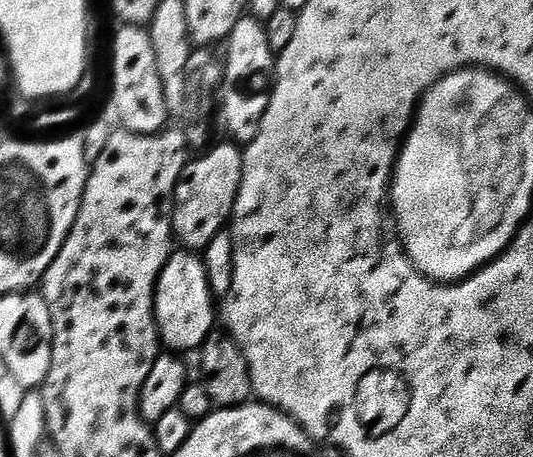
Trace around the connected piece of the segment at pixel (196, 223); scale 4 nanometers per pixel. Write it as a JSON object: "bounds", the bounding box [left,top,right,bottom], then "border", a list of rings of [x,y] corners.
{"bounds":[171,145,243,252],"border":[[[212,145],[206,152],[200,153],[196,160],[188,161],[179,183],[175,185],[175,197],[171,211],[171,228],[180,247],[191,252],[206,250],[213,236],[217,236],[228,225],[235,209],[235,200],[239,196],[239,185],[243,179],[243,150],[238,145],[231,146]]]}

